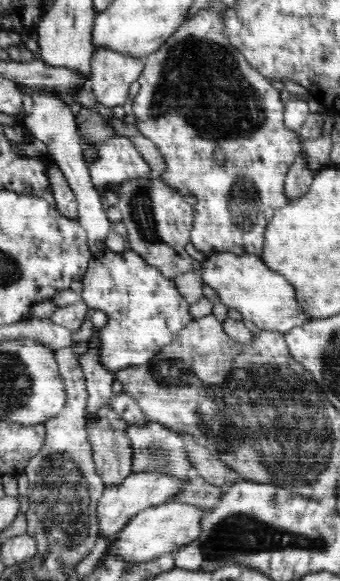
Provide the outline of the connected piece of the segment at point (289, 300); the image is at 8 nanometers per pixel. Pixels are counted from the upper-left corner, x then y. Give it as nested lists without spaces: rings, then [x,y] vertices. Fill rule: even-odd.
[[[215,252],[208,253],[207,259],[201,262],[201,279],[203,284],[210,286],[212,290],[216,290],[218,298],[228,308],[234,308],[241,312],[243,318],[250,320],[261,328],[262,331],[287,333],[295,326],[300,326],[306,321],[312,320],[307,316],[304,309],[296,302],[295,290],[292,285],[277,272],[272,272],[261,259],[261,255],[252,254],[234,254],[231,252]]]

